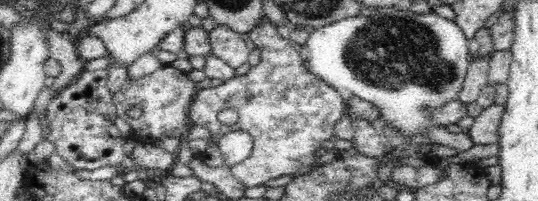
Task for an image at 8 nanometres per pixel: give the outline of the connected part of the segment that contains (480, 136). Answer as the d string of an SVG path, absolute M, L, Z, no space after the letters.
M494 103L475 116L468 136L472 144L492 144L498 142L498 132L505 106Z

